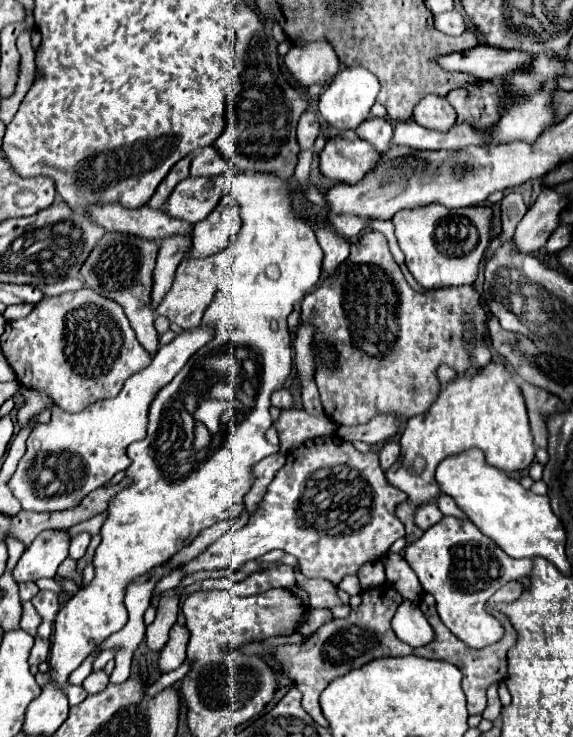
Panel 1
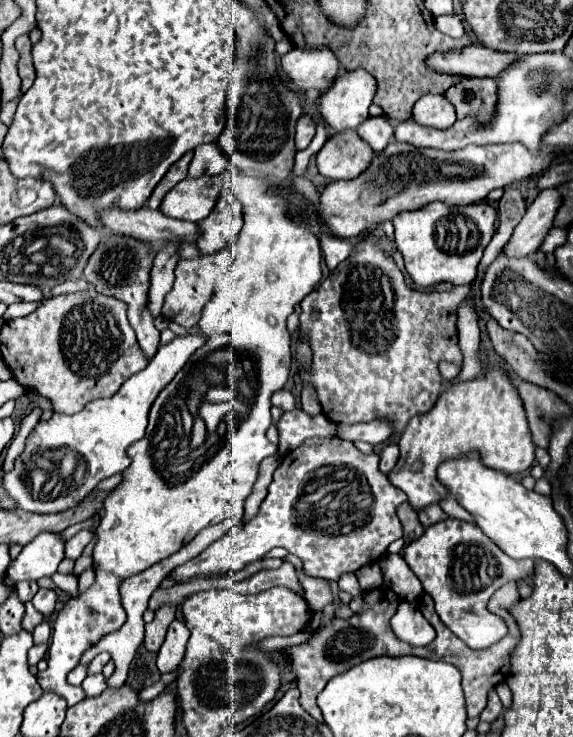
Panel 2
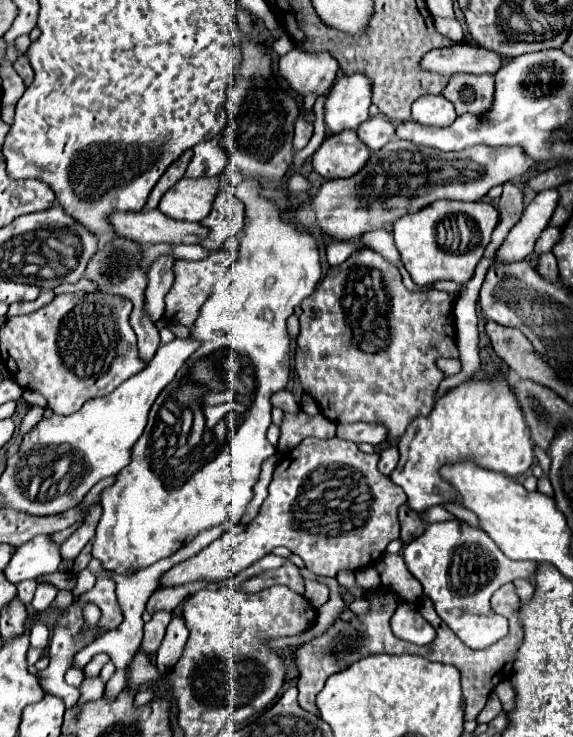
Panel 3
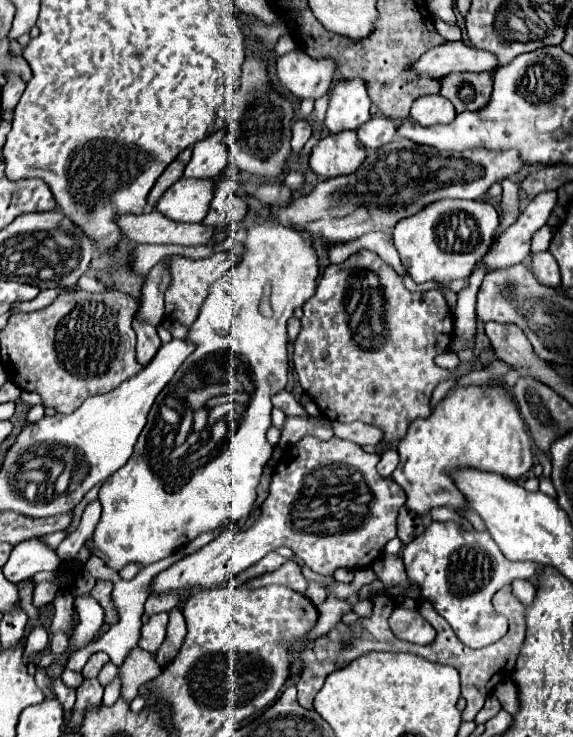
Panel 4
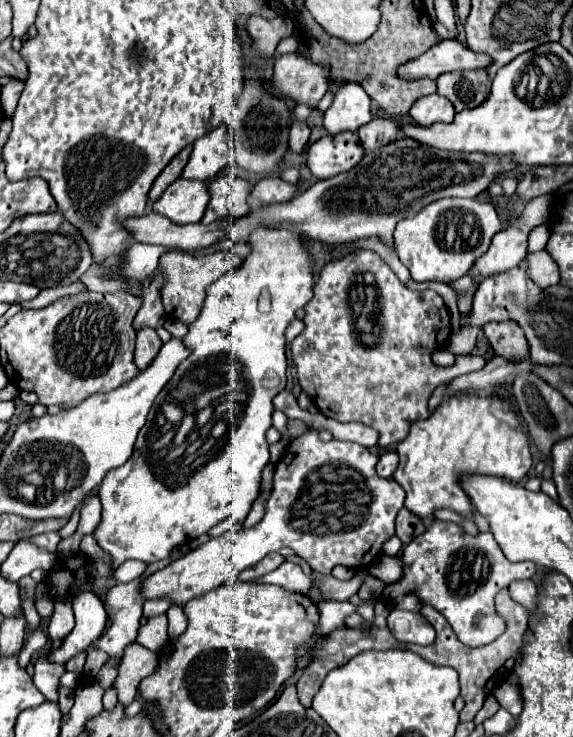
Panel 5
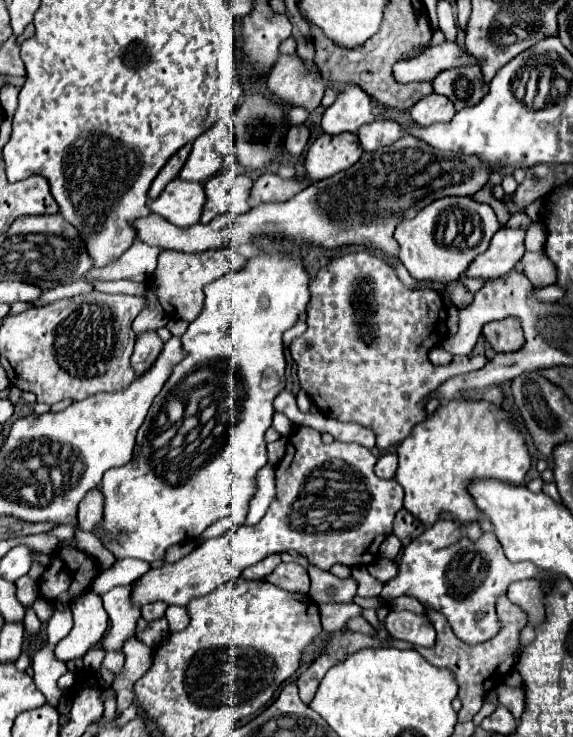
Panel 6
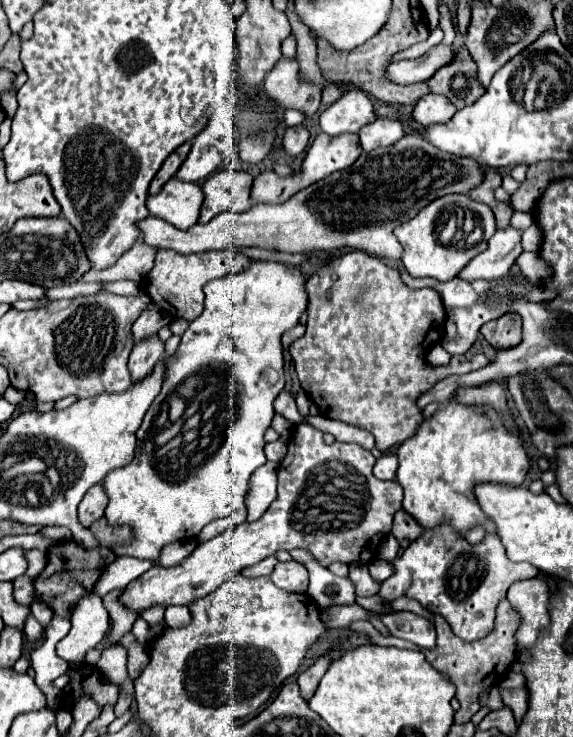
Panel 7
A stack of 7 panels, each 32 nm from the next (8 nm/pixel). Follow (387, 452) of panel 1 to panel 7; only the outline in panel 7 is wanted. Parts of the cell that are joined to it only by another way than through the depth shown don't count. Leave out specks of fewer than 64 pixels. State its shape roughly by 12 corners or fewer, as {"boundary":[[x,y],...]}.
{"boundary":[[384,454],[374,466],[374,476],[394,480],[398,458]]}

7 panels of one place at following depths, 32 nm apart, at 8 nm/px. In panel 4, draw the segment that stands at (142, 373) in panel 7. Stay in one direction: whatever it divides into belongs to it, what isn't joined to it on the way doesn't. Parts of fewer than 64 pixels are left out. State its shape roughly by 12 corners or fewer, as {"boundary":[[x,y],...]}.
{"boundary":[[138,322],[136,360],[148,366],[162,346],[154,326]]}

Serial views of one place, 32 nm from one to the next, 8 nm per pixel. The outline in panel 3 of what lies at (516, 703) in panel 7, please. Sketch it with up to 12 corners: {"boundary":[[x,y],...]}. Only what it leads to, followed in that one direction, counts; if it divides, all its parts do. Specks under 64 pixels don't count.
{"boundary":[[508,680],[500,682],[494,692],[504,712],[514,710],[514,688]]}

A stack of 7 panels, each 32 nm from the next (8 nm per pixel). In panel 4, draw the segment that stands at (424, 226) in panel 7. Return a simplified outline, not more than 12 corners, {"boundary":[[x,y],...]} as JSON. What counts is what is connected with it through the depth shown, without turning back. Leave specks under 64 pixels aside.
{"boundary":[[432,202],[394,228],[414,282],[472,274],[500,218],[490,202]]}

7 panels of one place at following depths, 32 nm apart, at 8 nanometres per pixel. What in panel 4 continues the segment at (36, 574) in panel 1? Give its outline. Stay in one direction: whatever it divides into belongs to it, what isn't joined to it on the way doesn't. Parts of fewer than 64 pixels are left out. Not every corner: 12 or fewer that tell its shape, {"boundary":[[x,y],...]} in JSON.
{"boundary":[[40,540],[14,546],[2,572],[10,582],[54,572],[58,554]]}

